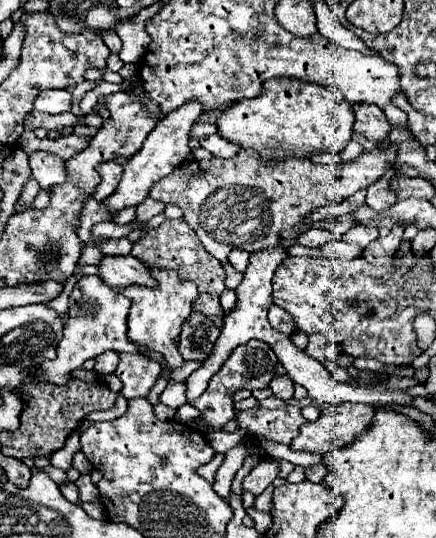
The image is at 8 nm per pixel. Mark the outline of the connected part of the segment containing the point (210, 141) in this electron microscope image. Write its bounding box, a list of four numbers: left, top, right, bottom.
[201,133,239,159]

